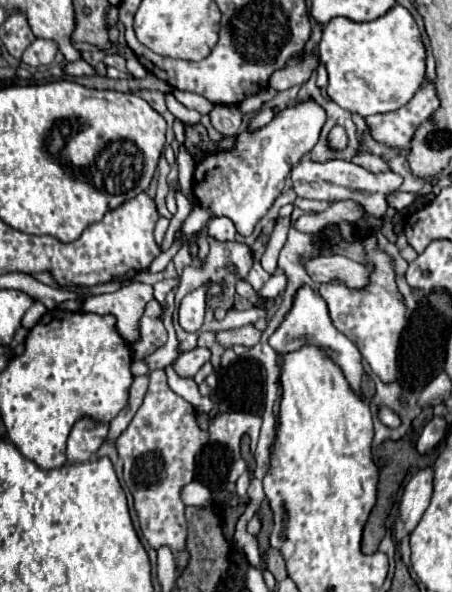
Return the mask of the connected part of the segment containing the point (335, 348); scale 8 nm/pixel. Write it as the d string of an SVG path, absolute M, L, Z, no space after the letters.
M303 285L295 297L293 297L293 305L289 309L289 313L285 315L285 319L281 321L281 325L277 327L277 331L269 337L269 345L279 353L279 363L281 363L281 357L287 353L287 351L293 351L295 349L295 343L315 343L319 347L323 347L325 351L331 351L331 357L333 361L341 367L345 379L349 381L349 385L359 393L359 383L361 383L361 377L363 377L363 359L361 359L361 353L359 349L341 333L333 327L331 319L329 319L329 311L327 311L327 305L325 305L325 299L315 293L309 285Z

